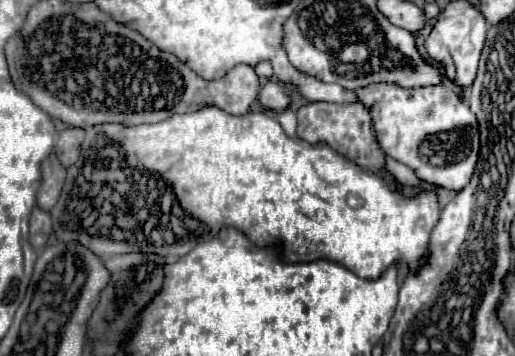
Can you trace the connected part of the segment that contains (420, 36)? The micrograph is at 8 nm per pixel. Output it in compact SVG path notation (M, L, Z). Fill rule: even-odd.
M427 21L427 24L425 24L425 28L423 28L423 30L421 30L417 33L415 40L416 40L417 48L419 50L419 53L421 54L422 58L427 60L428 62L434 64L435 66L439 66L438 63L433 62L428 57L426 50L424 48L425 38L430 34L432 28L433 28L433 23L431 21Z

